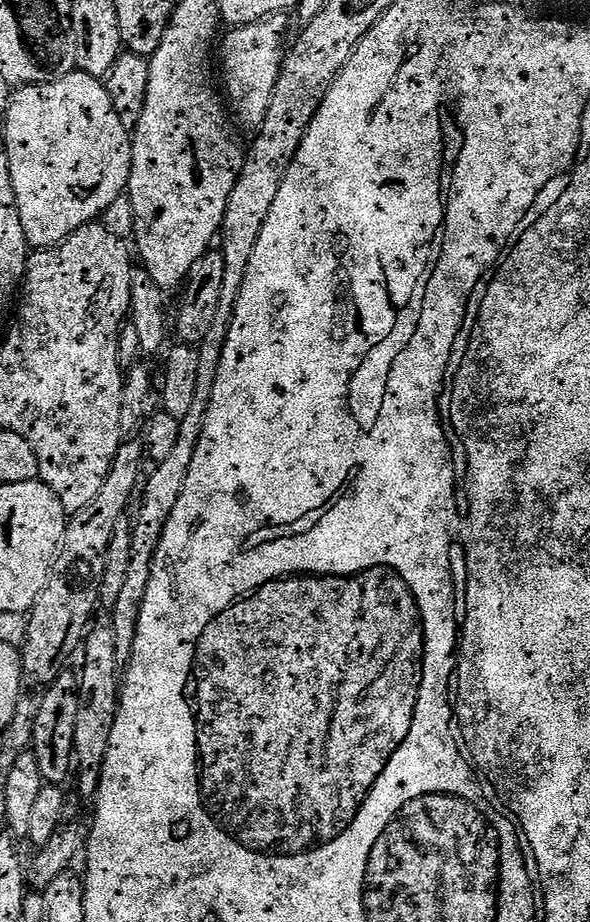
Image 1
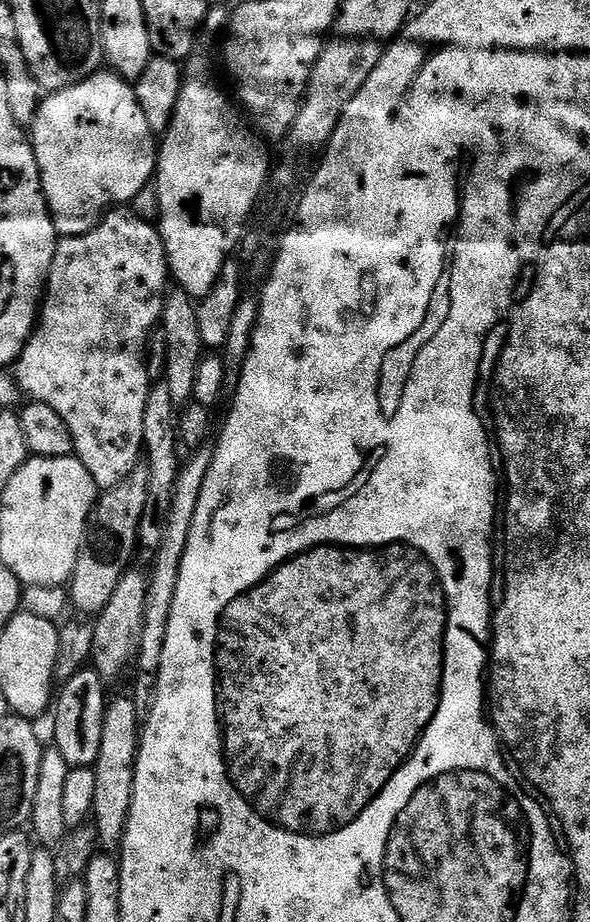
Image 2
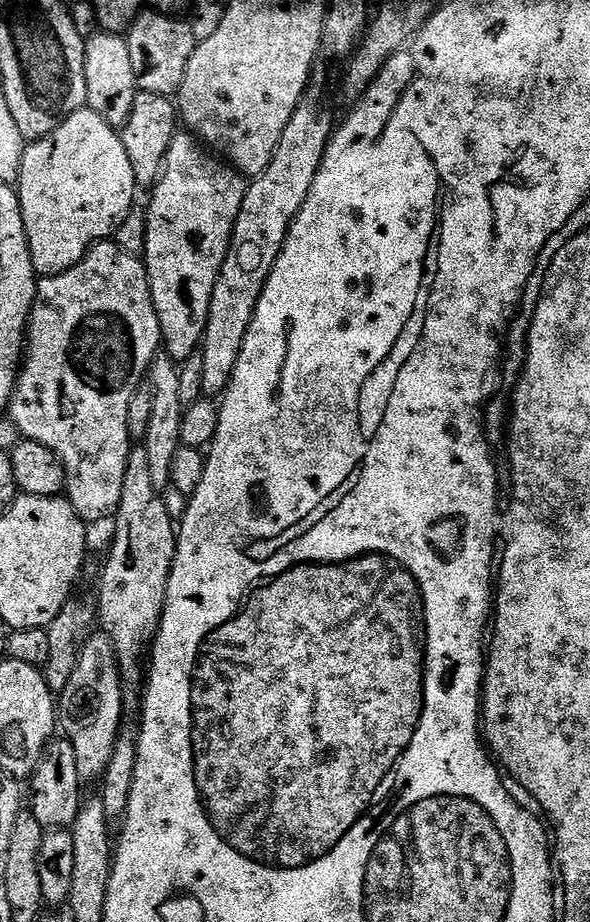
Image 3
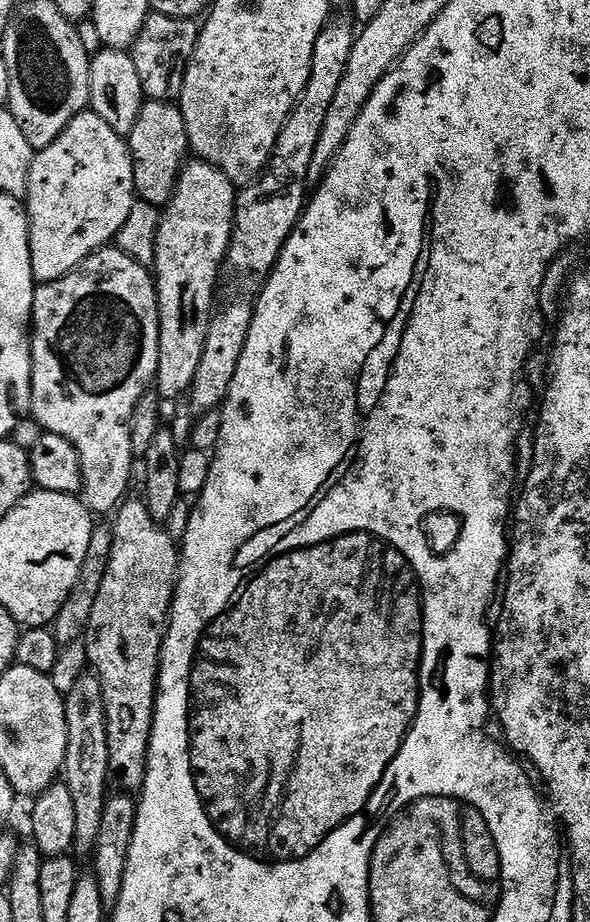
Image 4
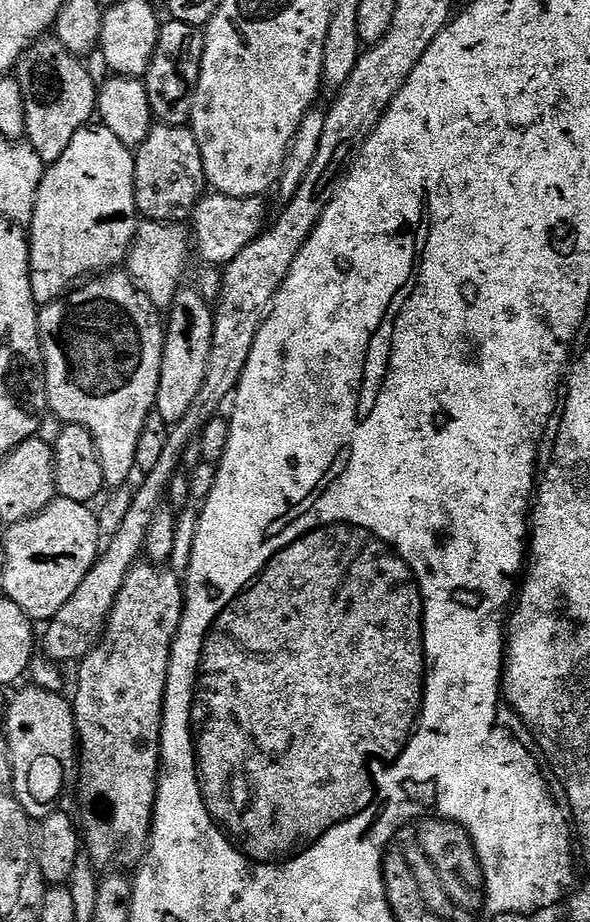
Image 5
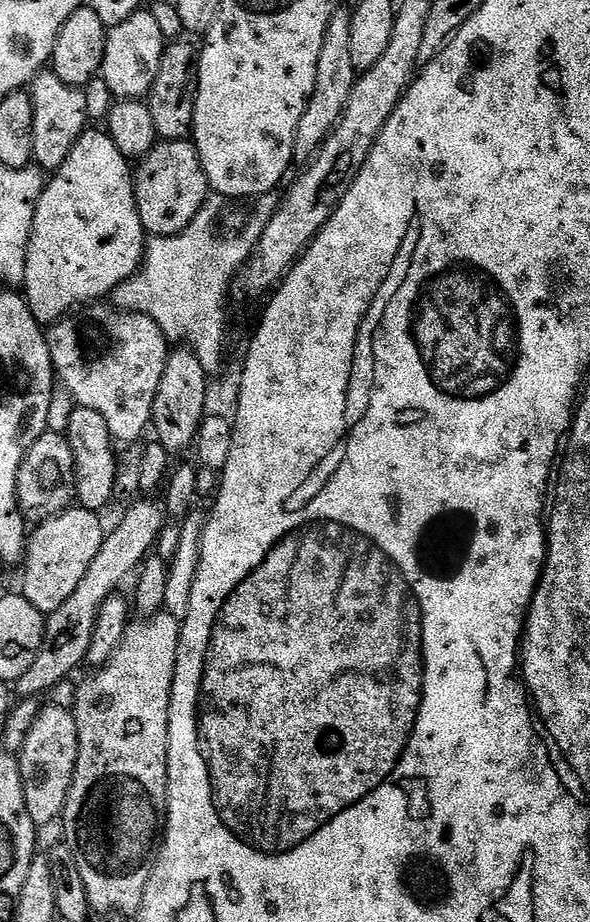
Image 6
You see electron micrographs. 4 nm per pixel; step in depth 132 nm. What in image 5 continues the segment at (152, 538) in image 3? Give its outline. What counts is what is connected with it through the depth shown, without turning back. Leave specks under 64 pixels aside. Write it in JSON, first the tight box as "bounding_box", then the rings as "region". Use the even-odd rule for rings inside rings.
{"bounding_box":[74,562,184,870],"region":[[[149,562],[137,563],[129,569],[116,594],[112,609],[108,611],[108,619],[103,621],[102,635],[78,664],[80,673],[76,676],[74,699],[78,760],[80,756],[78,828],[87,855],[100,870],[120,866],[116,864],[139,865],[150,839],[158,783],[158,745],[162,723],[160,708],[165,705],[168,655],[172,652],[172,639],[180,629],[183,608],[184,589],[181,577],[175,571]]]}

